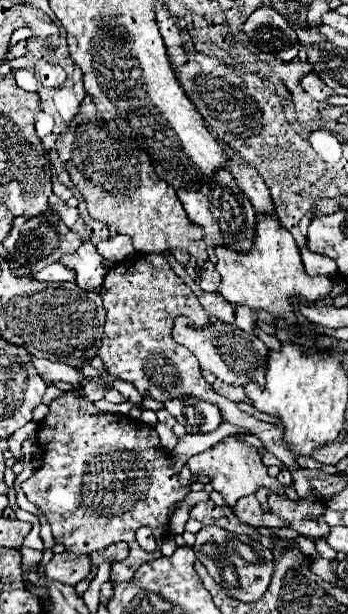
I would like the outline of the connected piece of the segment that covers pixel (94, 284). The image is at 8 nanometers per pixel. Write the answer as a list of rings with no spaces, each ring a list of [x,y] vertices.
[[[85,240],[77,252],[67,254],[61,258],[61,264],[67,268],[73,268],[77,274],[77,284],[83,290],[93,290],[97,292],[103,286],[103,278],[107,274],[107,268],[103,264],[103,256],[95,250],[95,246]]]

